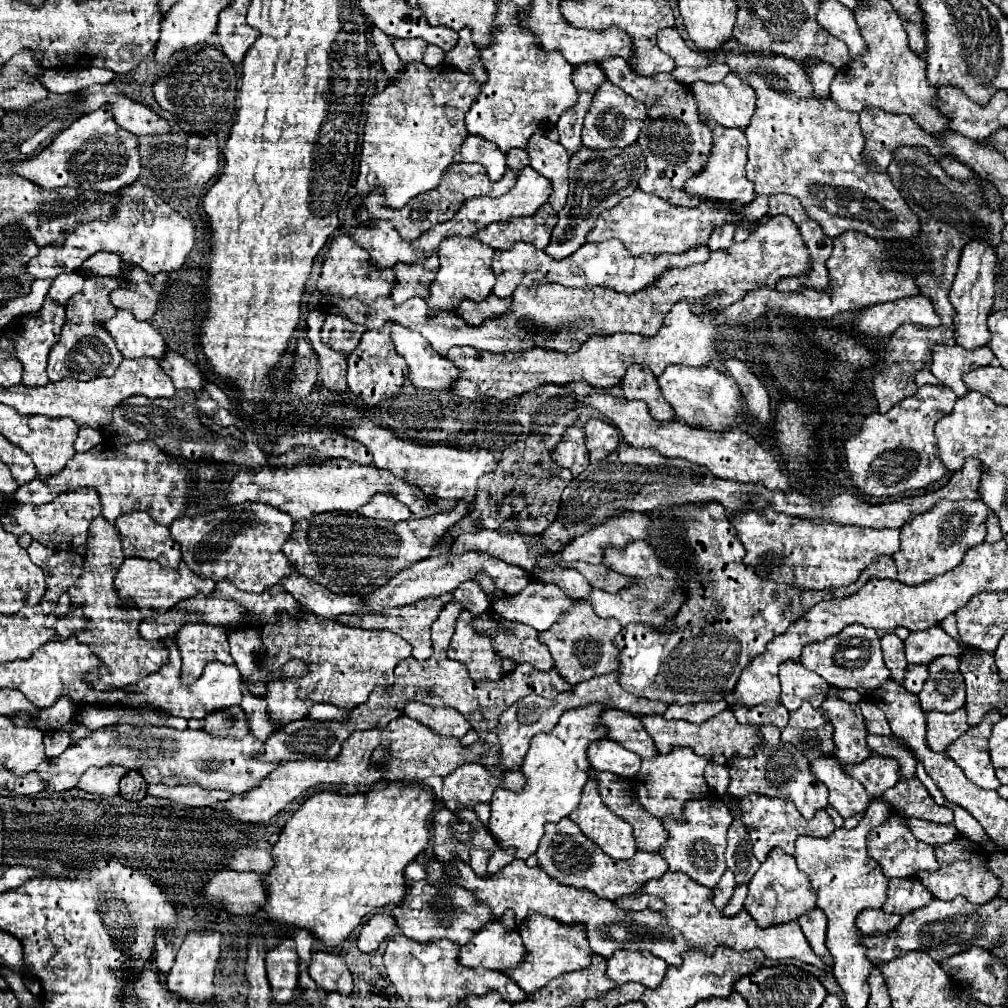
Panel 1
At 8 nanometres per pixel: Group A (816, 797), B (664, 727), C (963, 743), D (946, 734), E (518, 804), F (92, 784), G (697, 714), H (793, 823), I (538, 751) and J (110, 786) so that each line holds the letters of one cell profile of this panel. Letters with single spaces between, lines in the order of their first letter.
A
B
C
D
E I
F J
G
H

